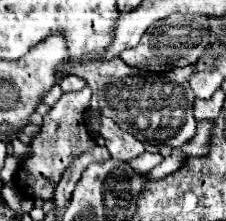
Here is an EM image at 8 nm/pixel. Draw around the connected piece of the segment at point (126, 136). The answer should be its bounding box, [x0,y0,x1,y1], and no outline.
[100,115,144,165]

